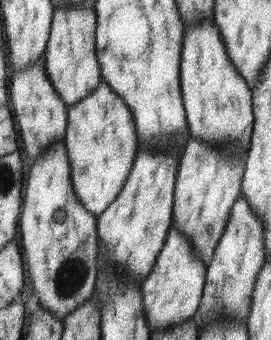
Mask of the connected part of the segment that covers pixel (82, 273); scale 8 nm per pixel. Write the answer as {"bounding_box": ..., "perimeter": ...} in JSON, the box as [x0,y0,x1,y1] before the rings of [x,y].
{"bounding_box":[21,140,98,321],"perimeter":[[[65,140],[52,144],[42,158],[38,158],[29,166],[26,202],[22,206],[21,228],[22,249],[28,263],[28,276],[32,290],[38,298],[39,305],[58,316],[58,320],[66,321],[66,316],[80,308],[86,300],[94,298],[98,283],[98,220],[76,196],[72,177],[72,166]]]}

